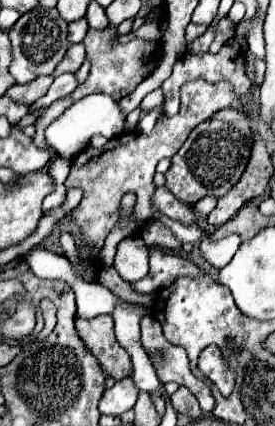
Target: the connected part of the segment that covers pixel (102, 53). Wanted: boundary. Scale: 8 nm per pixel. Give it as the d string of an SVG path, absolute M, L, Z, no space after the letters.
M108 25L106 29L102 31L96 31L96 29L88 29L86 33L86 39L82 41L84 47L86 47L86 57L90 57L90 75L88 79L76 87L74 93L70 93L68 97L52 103L46 113L36 121L36 135L34 135L34 143L38 147L44 147L46 141L44 141L44 129L58 117L62 115L74 101L90 95L90 93L106 93L110 95L112 99L120 101L122 97L130 95L154 69L148 69L152 65L152 61L156 59L156 55L160 53L160 45L158 43L148 43L148 41L142 41L142 39L132 39L128 43L118 43L116 39L116 27L114 25Z

